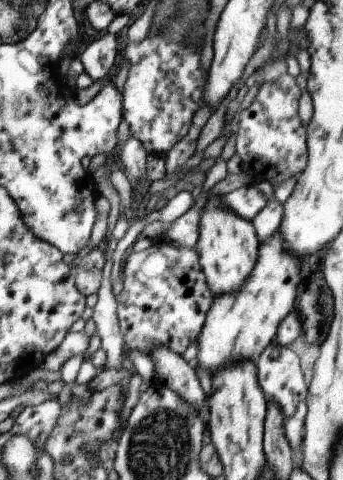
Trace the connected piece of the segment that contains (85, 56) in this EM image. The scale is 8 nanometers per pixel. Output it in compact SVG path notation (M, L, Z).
M107 32L101 33L95 40L76 56L82 64L84 73L94 82L104 80L108 70L114 66L116 58L115 36Z

